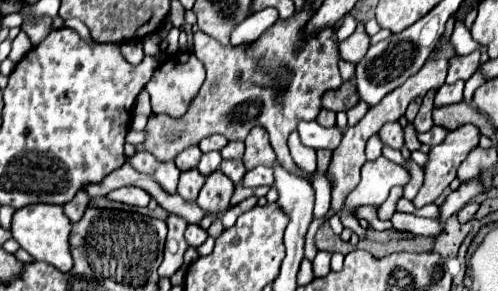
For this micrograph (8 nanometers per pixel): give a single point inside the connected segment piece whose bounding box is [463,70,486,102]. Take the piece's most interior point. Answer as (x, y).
(477, 79)

